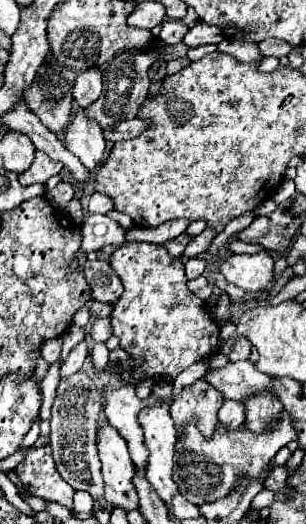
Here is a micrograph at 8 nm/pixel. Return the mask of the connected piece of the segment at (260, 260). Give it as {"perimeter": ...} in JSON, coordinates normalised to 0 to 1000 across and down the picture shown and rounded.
{"perimeter":[[[843,481],[843,485],[758,485],[745,489],[725,504],[719,504],[719,519],[732,523],[732,531],[758,542],[771,542],[778,550],[804,553],[804,557],[863,557],[895,542],[895,496],[876,481]]]}

